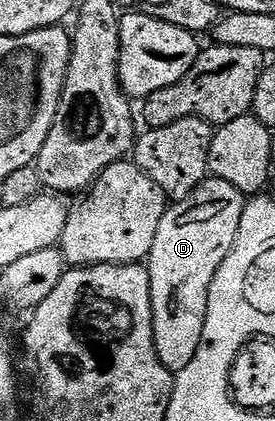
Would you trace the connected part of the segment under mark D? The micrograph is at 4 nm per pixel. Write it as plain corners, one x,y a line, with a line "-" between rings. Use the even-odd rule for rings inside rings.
208,177
191,195
167,206
160,221
160,229
156,229
156,241
148,256
152,285
152,321
156,353
169,371
182,371
184,365
188,365
192,362
192,357
196,357
196,349
200,349
200,337
204,337
204,321
208,317
208,293
212,277
216,277
216,269
220,269
224,257
228,257
228,253
232,253
232,245
236,245
236,233
240,233
240,217
247,202
247,196
228,185
228,181

